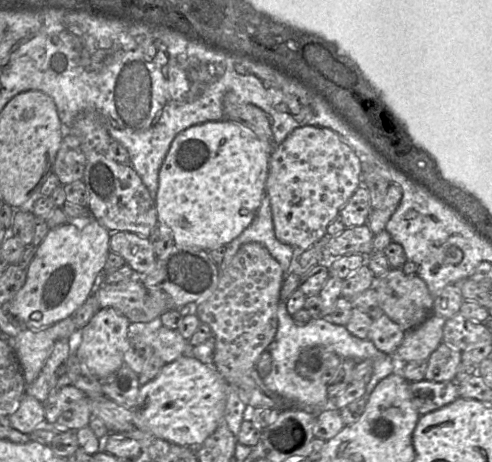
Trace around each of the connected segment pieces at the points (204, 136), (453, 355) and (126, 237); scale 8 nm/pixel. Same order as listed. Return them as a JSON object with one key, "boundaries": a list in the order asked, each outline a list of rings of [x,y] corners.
{"boundaries":[[[[229,120],[207,121],[192,125],[181,131],[172,141],[169,150],[159,169],[158,191],[155,196],[158,223],[167,225],[173,235],[174,245],[179,247],[193,247],[206,251],[226,246],[237,238],[254,220],[266,194],[266,181],[269,172],[269,164],[274,149],[273,137],[272,144],[259,139],[251,130],[238,123]]],[[[442,342],[427,360],[425,379],[435,382],[453,381],[461,363],[461,354]]],[[[133,232],[111,233],[110,251],[122,256],[135,273],[146,276],[156,265],[157,256],[148,238]]]]}

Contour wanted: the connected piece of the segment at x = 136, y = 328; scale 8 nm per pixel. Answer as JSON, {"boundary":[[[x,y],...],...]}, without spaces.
{"boundary":[[[159,318],[148,323],[131,323],[130,332],[137,333],[152,347],[165,363],[172,362],[182,355],[192,356],[192,348],[177,330],[164,327]]]}

